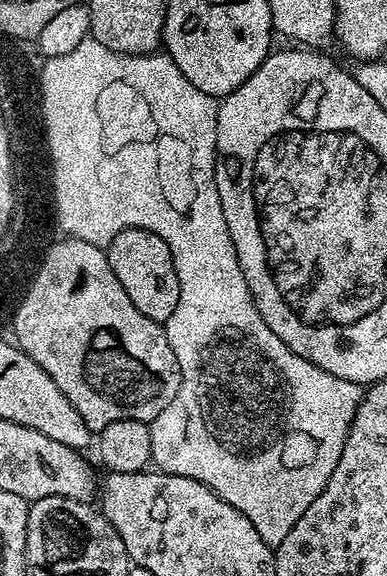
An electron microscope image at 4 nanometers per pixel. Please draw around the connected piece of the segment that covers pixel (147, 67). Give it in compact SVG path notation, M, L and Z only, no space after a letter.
M92 35L85 37L83 43L79 43L79 47L75 47L75 51L69 52L68 55L59 55L53 62L47 63L45 84L41 87L41 93L45 96L45 113L49 113L48 142L51 143L51 156L57 159L57 175L59 177L57 193L62 200L60 216L61 222L65 223L65 229L68 229L71 233L77 233L77 236L84 237L86 241L107 241L108 243L111 243L111 239L115 239L115 235L119 235L119 231L124 229L146 229L155 235L159 235L159 239L163 239L167 243L167 247L171 247L175 271L179 275L179 303L175 303L175 311L171 311L171 319L167 319L163 324L165 326L165 334L167 335L167 343L171 343L171 351L175 351L175 359L179 363L181 382L179 383L179 391L175 391L175 399L171 399L171 403L167 403L167 407L163 407L163 411L159 411L159 415L155 415L155 419L149 422L151 455L153 456L152 464L162 473L178 473L180 477L195 479L199 483L211 487L211 491L215 491L215 495L219 495L219 499L231 503L231 507L235 507L235 511L243 511L243 515L247 515L247 519L251 519L252 525L255 526L255 531L259 531L259 535L263 535L263 543L276 547L279 543L283 543L283 539L287 539L287 535L291 535L295 523L299 523L299 519L303 519L303 511L307 511L307 507L311 507L311 503L315 503L315 499L323 491L323 487L327 487L327 479L331 479L331 471L335 471L335 467L339 463L339 455L343 451L343 443L347 443L347 435L351 431L351 423L355 419L355 411L359 411L361 401L365 397L366 386L359 383L351 383L351 379L339 379L339 375L331 375L331 371L323 371L323 367L315 367L315 363L303 359L303 355L295 355L295 351L291 351L291 347L287 347L287 343L283 343L283 339L279 339L279 335L275 335L275 331L271 331L271 327L267 327L267 323L263 323L263 315L259 315L259 311L253 302L251 291L243 279L243 271L239 267L239 259L235 255L235 243L231 243L231 231L227 231L227 219L223 219L223 207L219 203L219 191L215 183L215 175L213 174L213 168L217 162L218 98L207 95L207 91L199 91L199 87L195 87L195 83L191 83L191 79L187 79L187 75L183 75L183 71L179 71L179 67L171 60L168 53L164 51L155 53L116 53L107 47L103 47L103 43L96 41Z

